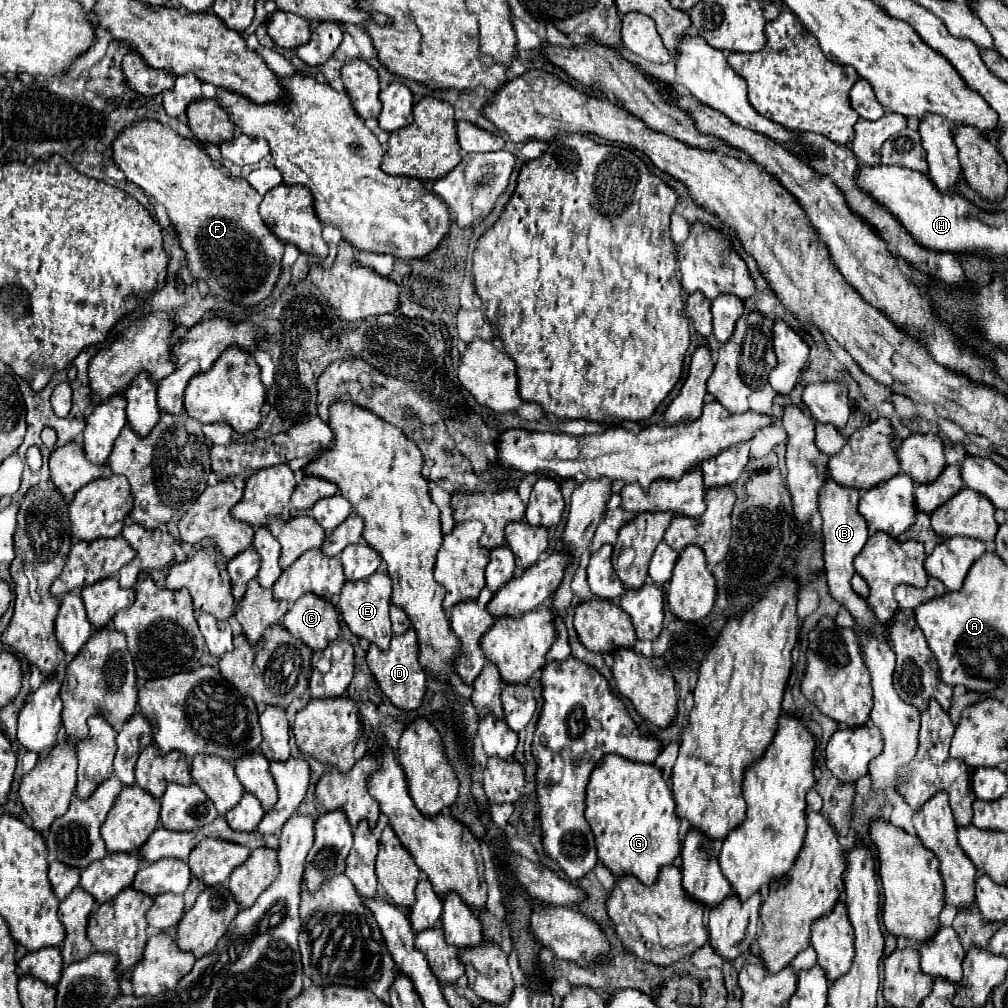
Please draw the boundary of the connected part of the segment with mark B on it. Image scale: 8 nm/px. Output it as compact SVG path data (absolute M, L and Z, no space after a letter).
M832 478L826 480L826 484L818 492L818 510L822 514L822 540L824 540L824 572L828 580L828 588L834 600L844 604L854 620L858 622L874 622L874 614L868 606L866 600L862 600L850 584L850 578L854 574L854 558L862 550L862 546L868 540L868 530L866 530L866 520L858 512L858 500L860 492L856 488L840 486Z

